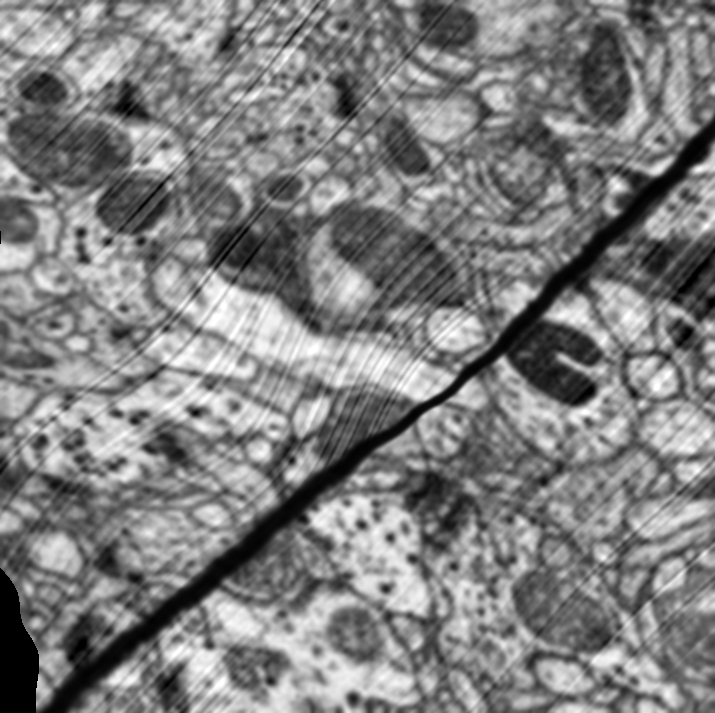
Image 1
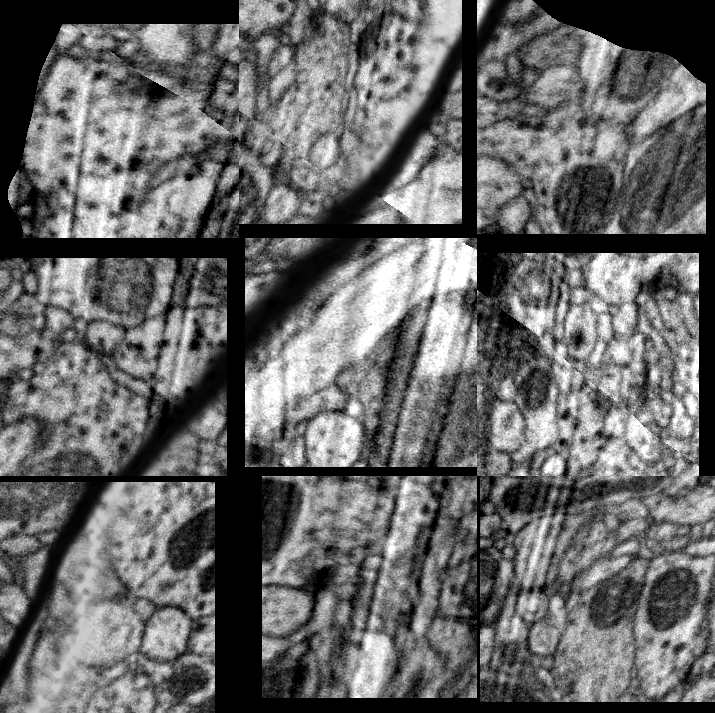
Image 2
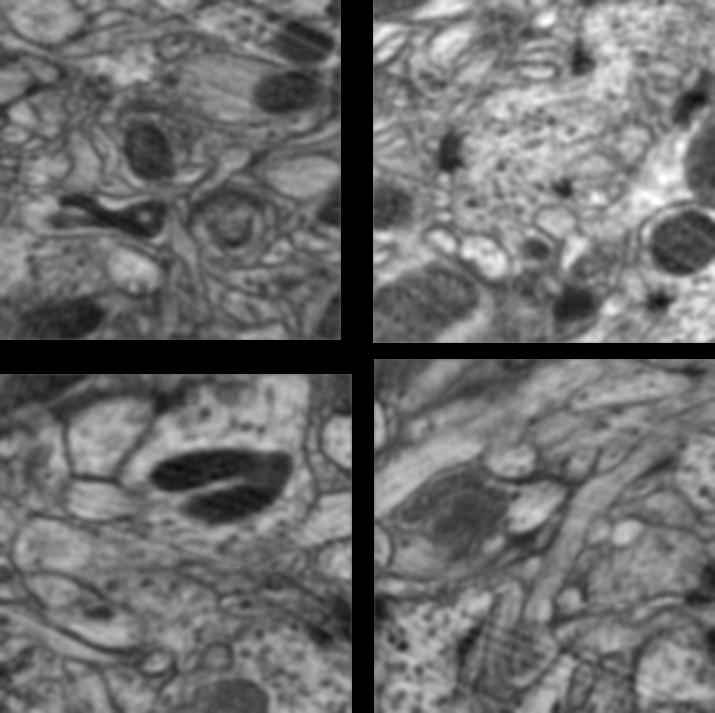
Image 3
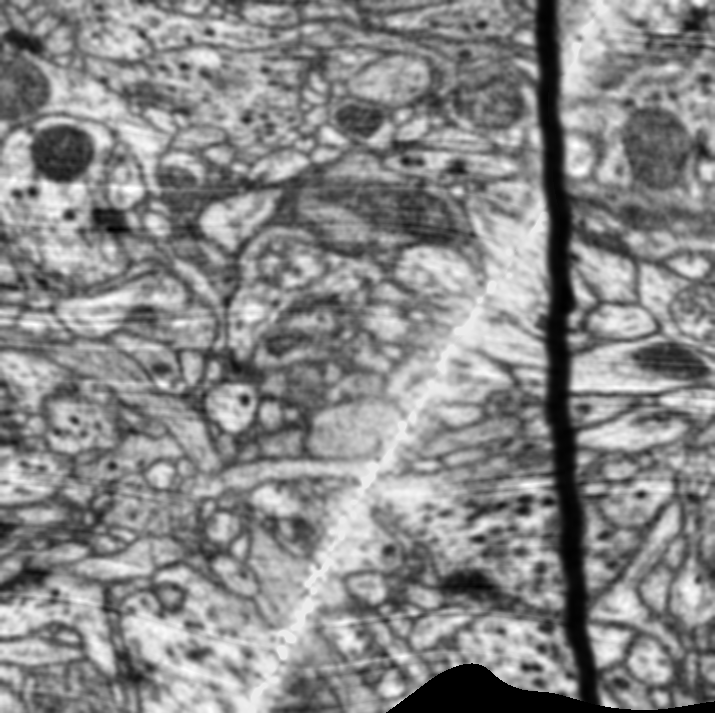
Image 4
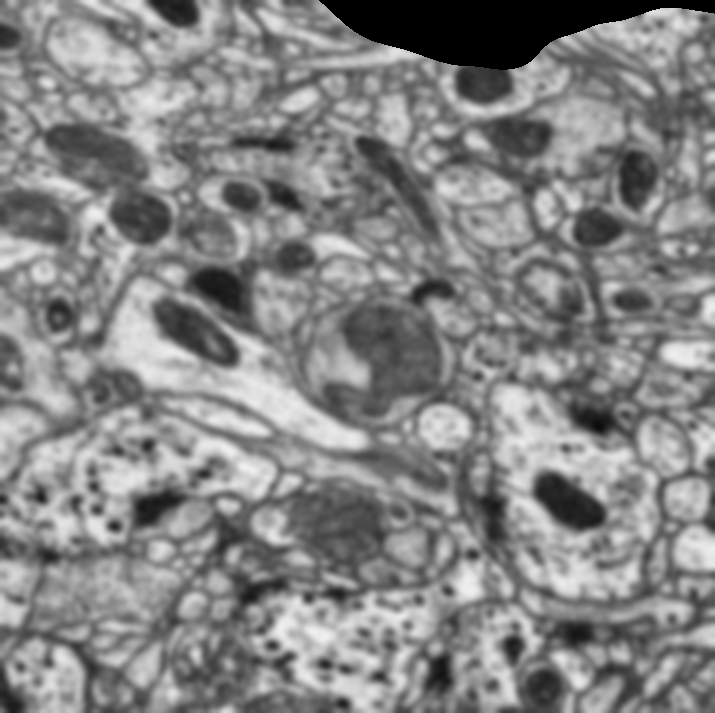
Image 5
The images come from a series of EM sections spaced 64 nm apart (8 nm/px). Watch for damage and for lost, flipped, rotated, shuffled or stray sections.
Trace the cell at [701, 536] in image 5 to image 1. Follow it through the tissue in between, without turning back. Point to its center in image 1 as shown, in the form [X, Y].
[678, 429]

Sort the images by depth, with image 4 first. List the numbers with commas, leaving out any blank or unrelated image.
4, 3, 1, 2, 5

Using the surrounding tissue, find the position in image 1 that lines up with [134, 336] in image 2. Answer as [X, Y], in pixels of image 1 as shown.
[396, 603]

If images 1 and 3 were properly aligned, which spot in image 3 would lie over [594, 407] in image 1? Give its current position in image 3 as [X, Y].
[185, 528]

